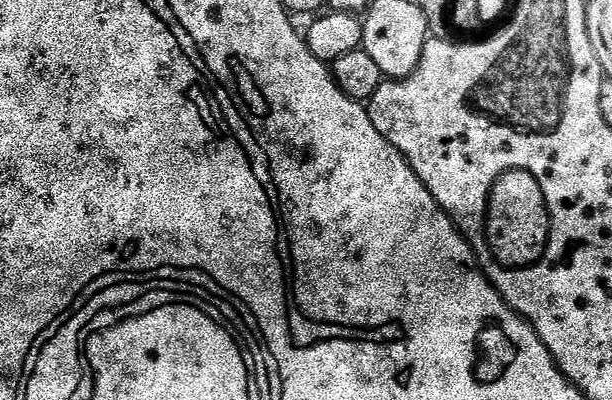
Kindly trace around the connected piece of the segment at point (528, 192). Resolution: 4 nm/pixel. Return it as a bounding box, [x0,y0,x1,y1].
[486,174,553,266]

